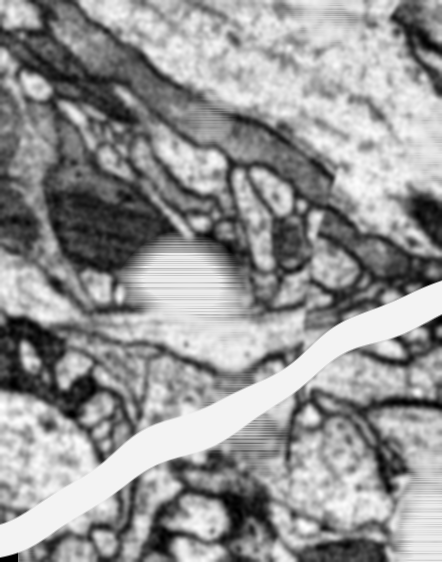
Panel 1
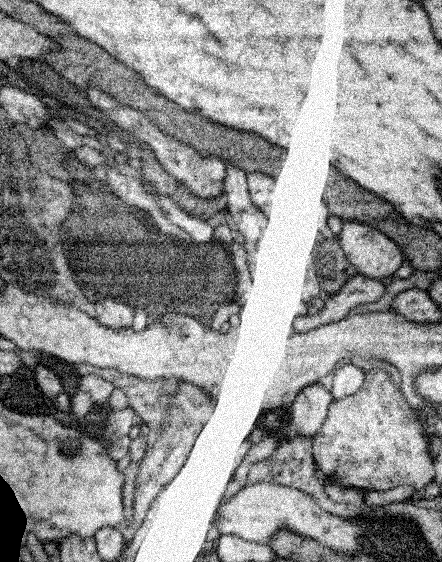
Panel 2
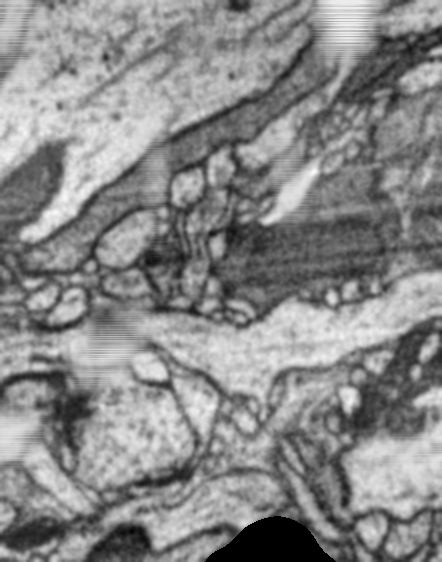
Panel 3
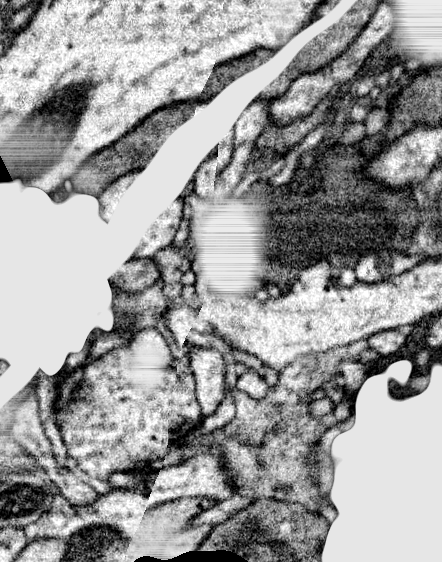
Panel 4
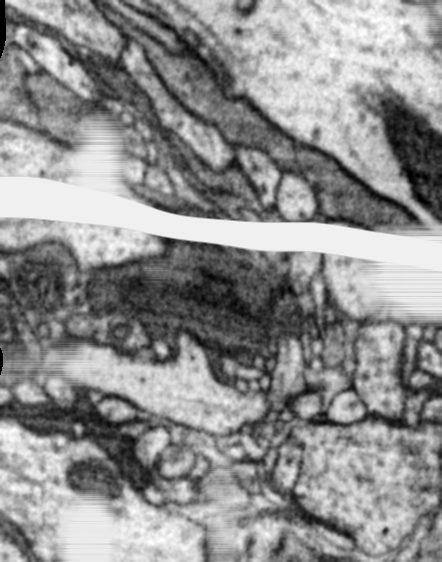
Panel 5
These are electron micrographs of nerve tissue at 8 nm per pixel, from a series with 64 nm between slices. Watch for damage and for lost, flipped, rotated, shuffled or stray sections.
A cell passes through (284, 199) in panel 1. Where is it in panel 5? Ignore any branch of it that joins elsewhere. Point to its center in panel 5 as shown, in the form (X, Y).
(295, 202)

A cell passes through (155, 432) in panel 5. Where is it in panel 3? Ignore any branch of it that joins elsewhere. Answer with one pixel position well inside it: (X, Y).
(351, 397)

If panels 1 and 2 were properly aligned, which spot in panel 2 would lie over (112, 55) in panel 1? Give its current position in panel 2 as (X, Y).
(105, 76)

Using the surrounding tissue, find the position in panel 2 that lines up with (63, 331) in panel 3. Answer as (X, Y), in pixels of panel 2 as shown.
(431, 330)

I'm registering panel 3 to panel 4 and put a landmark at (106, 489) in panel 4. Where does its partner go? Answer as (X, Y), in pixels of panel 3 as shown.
(120, 510)

